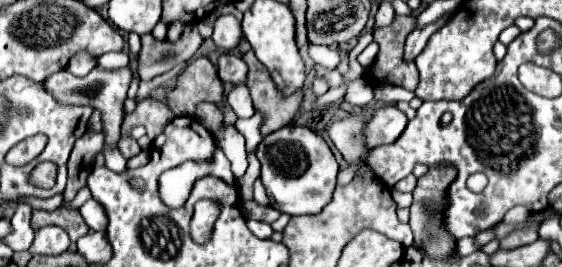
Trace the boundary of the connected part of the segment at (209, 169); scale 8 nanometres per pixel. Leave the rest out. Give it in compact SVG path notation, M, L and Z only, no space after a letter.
M216 146L212 160L190 160L176 168L166 170L160 176L162 202L170 208L182 206L182 202L188 200L194 182L200 180L202 176L218 176L222 180L228 180L228 184L234 184L234 176L230 172L230 162L224 156L222 148Z

